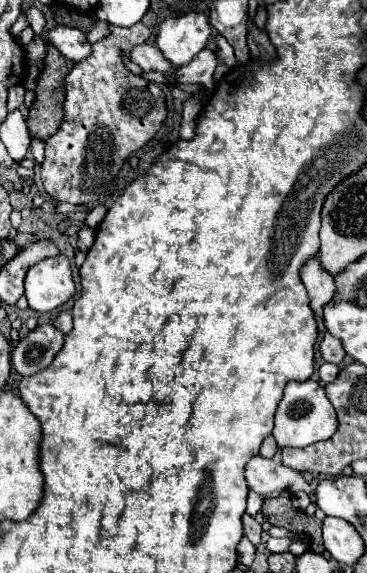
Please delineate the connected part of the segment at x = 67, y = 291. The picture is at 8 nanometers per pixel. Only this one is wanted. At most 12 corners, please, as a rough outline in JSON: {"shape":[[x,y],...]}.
{"shape":[[65,255],[33,265],[25,297],[51,313],[75,295]]}

